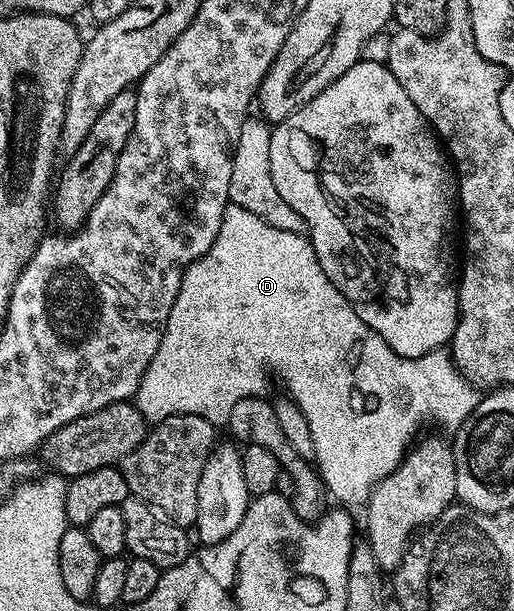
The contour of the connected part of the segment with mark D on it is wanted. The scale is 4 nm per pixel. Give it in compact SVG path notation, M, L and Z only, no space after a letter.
M230 204L227 205L224 216L220 220L220 232L216 232L216 240L212 240L212 246L208 248L208 252L204 252L204 256L200 256L182 273L180 292L176 292L172 312L168 316L165 328L162 329L160 348L156 356L152 356L132 401L134 407L145 416L147 423L150 424L156 424L173 414L204 416L204 420L209 422L226 424L230 421L232 408L239 400L256 398L267 393L265 390L270 382L270 370L282 381L282 386L286 389L283 391L298 405L300 412L304 412L304 420L308 420L308 428L312 428L312 444L316 444L316 469L326 485L327 495L333 501L334 498L338 501L335 503L346 508L365 507L370 501L370 493L374 491L376 484L380 484L384 476L388 476L402 463L402 459L406 457L415 441L414 433L425 422L439 422L440 425L447 426L450 432L457 431L462 421L476 408L480 397L479 387L464 377L455 366L453 357L445 349L433 350L424 356L415 358L405 358L392 352L390 345L375 330L368 328L368 324L364 324L360 316L356 316L348 299L328 280L307 235L281 231L280 228L266 224L260 216L254 216L252 212Z

